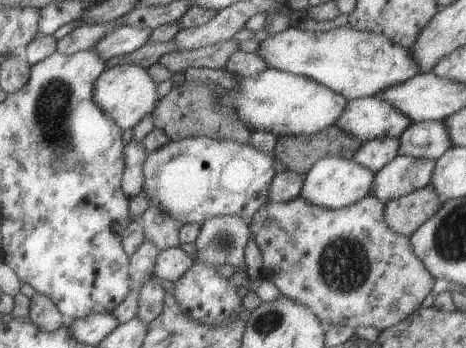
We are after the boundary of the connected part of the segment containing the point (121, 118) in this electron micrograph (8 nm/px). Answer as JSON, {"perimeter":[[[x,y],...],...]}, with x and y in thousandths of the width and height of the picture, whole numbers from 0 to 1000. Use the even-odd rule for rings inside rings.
{"perimeter":[[[260,184],[245,195],[230,195],[202,236],[202,276],[197,287],[210,299],[219,322],[230,322],[253,368],[275,374],[311,333],[330,322],[343,276],[335,264],[337,239],[318,213],[318,198],[288,190],[288,184]]]}

